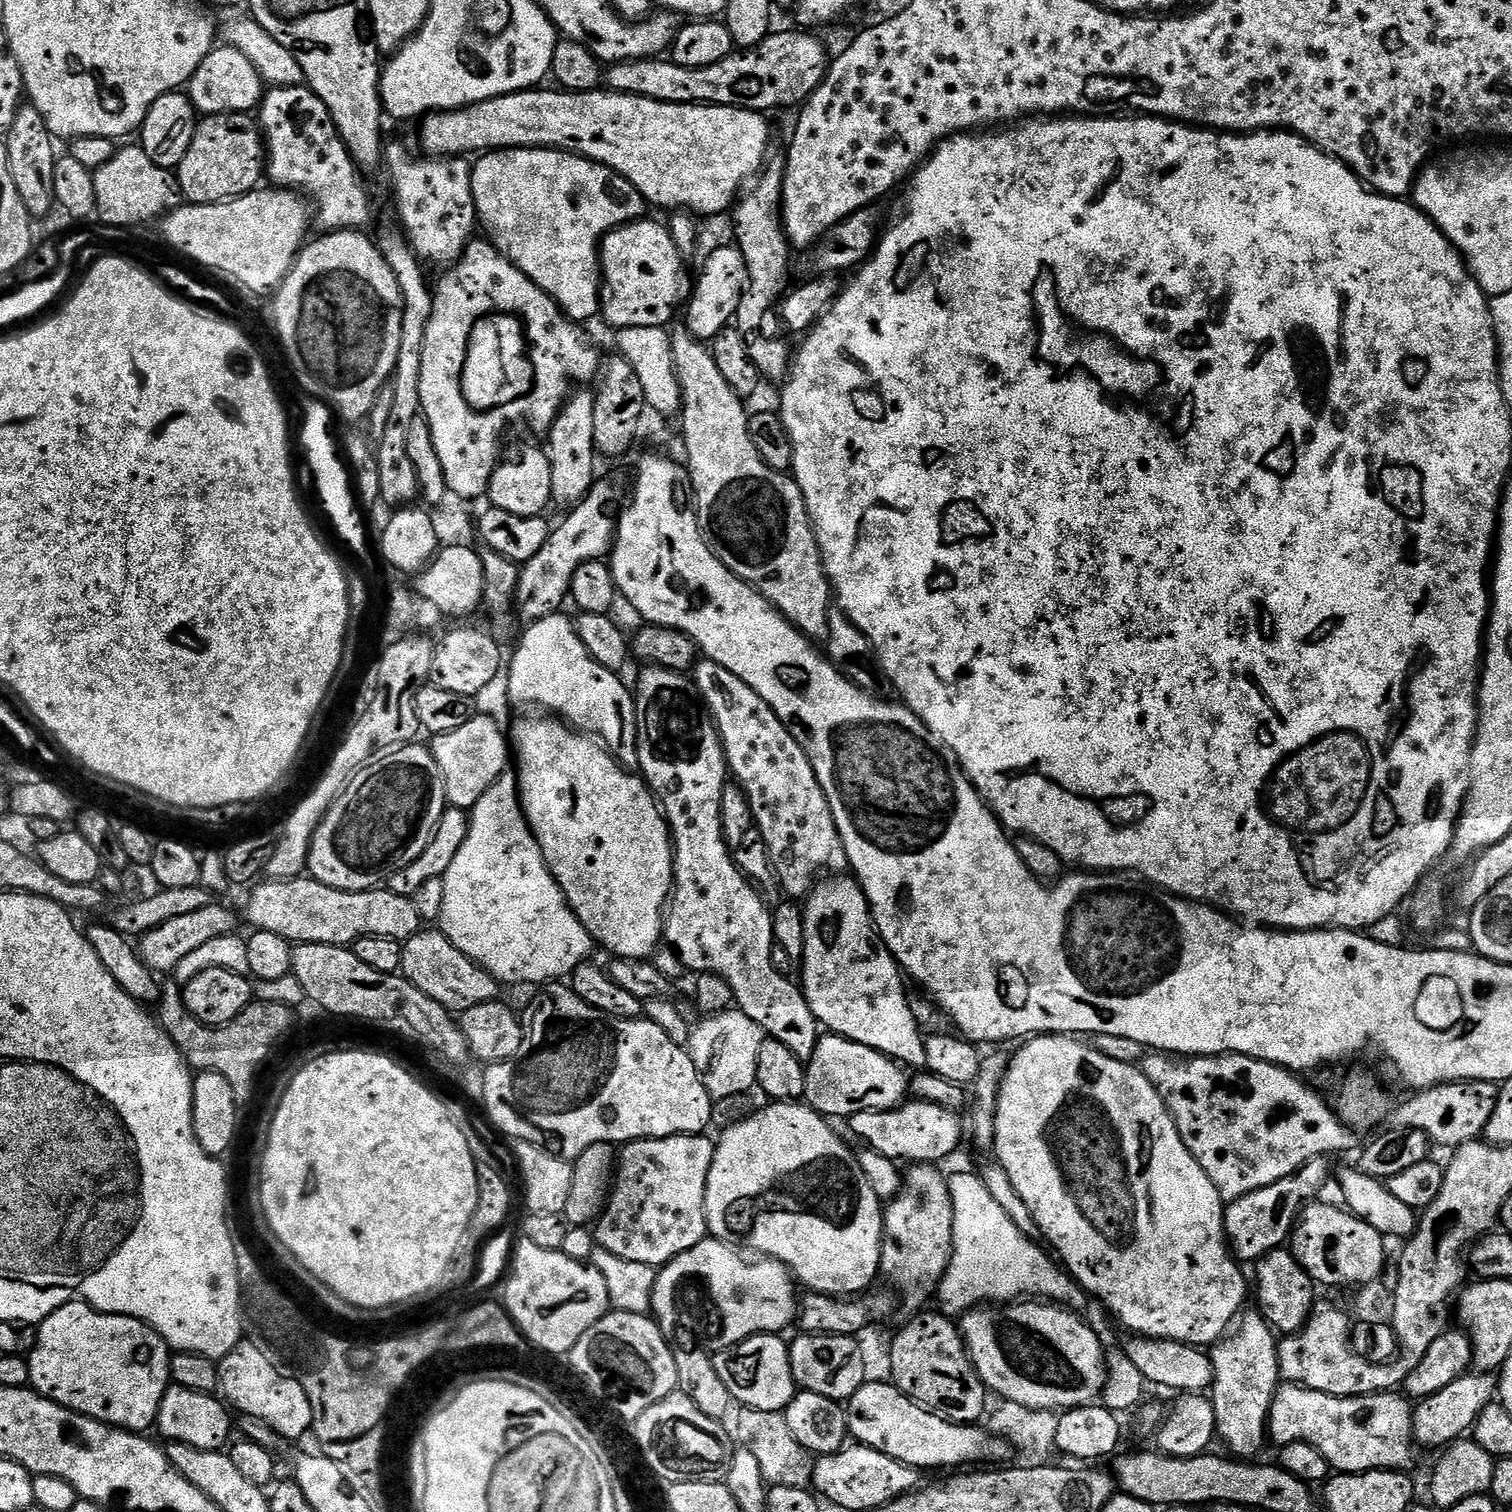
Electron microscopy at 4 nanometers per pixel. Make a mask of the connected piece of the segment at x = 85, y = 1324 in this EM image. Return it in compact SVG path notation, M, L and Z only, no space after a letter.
M82 1300L64 1304L40 1323L36 1330L36 1345L26 1359L31 1387L41 1396L71 1408L81 1416L91 1416L114 1428L137 1434L147 1433L147 1428L156 1424L162 1398L168 1393L172 1379L168 1343L149 1324L129 1316L97 1312Z

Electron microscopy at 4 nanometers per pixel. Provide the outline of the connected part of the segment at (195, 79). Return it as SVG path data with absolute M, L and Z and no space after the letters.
M227 46L213 48L211 54L202 62L202 66L194 70L186 85L188 101L194 105L201 117L227 112L251 113L259 109L265 91L265 81L258 74L258 70L254 70L250 58L246 58L246 54L242 54L238 49Z

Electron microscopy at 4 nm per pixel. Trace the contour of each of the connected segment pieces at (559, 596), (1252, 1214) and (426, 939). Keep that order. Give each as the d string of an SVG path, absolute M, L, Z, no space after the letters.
M597 479L584 499L571 509L572 512L560 525L548 534L546 546L525 562L520 570L516 591L516 607L519 619L524 622L541 620L557 615L569 599L572 591L572 575L578 566L588 560L604 560L612 551L616 539L616 525L626 504L626 488L620 480Z
M1315 1156L1309 1164L1303 1164L1294 1174L1282 1178L1282 1182L1274 1182L1274 1186L1266 1186L1262 1190L1254 1190L1246 1194L1246 1198L1238 1198L1231 1201L1224 1210L1224 1235L1227 1236L1233 1256L1237 1261L1252 1260L1258 1262L1267 1252L1272 1252L1275 1248L1283 1248L1289 1243L1293 1228L1300 1218L1301 1212L1317 1199L1316 1196L1328 1184L1328 1175L1332 1168L1329 1157Z
M422 930L403 941L404 954L400 967L405 980L409 980L422 994L434 998L453 1014L470 1010L470 1006L482 1006L501 995L501 985L486 969L475 964L462 950L458 950L439 930Z

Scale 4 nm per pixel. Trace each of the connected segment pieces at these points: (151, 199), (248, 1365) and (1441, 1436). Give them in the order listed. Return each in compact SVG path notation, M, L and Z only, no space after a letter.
M139 146L121 147L106 166L95 169L94 196L96 198L95 215L100 216L109 229L119 228L125 223L146 220L160 215L167 208L176 204L180 194L180 184L176 180L176 172L171 168L158 166L150 154Z
M257 1343L237 1344L234 1351L219 1361L219 1391L233 1409L236 1407L238 1411L244 1412L240 1414L247 1419L261 1420L267 1428L275 1430L277 1437L284 1439L285 1436L288 1440L296 1440L304 1435L307 1437L312 1430L312 1411L306 1391L292 1374L283 1376L279 1366L271 1359L276 1361Z
M1465 1374L1460 1376L1454 1382L1450 1382L1450 1386L1446 1386L1446 1390L1438 1390L1438 1394L1427 1396L1424 1400L1419 1401L1415 1405L1412 1415L1412 1433L1417 1445L1428 1448L1443 1449L1449 1444L1456 1443L1465 1434L1471 1433L1476 1426L1476 1419L1482 1414L1482 1410L1486 1410L1486 1406L1493 1403L1498 1396L1498 1380L1492 1374Z

